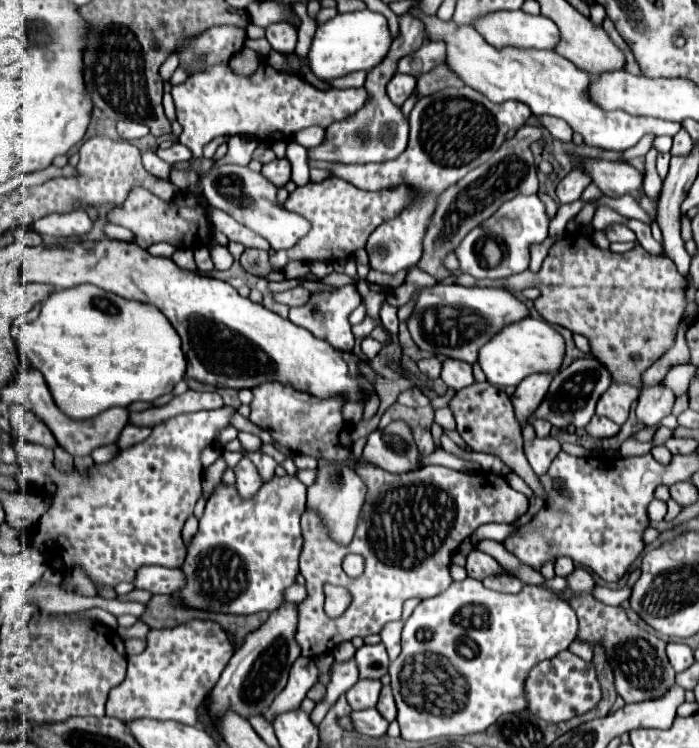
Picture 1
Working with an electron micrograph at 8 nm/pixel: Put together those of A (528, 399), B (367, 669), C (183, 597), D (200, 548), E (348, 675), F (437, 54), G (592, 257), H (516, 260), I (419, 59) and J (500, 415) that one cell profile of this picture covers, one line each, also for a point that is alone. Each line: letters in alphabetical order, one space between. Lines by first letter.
A
B
C D
E
F I
G
H
J

